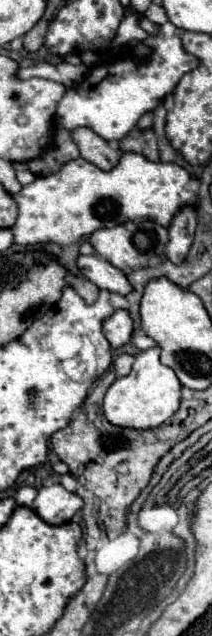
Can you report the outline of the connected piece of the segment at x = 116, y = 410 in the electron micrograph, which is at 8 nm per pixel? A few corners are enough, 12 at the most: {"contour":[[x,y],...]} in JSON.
{"contour":[[159,348],[135,356],[105,394],[103,414],[147,430],[179,408],[181,382]]}

